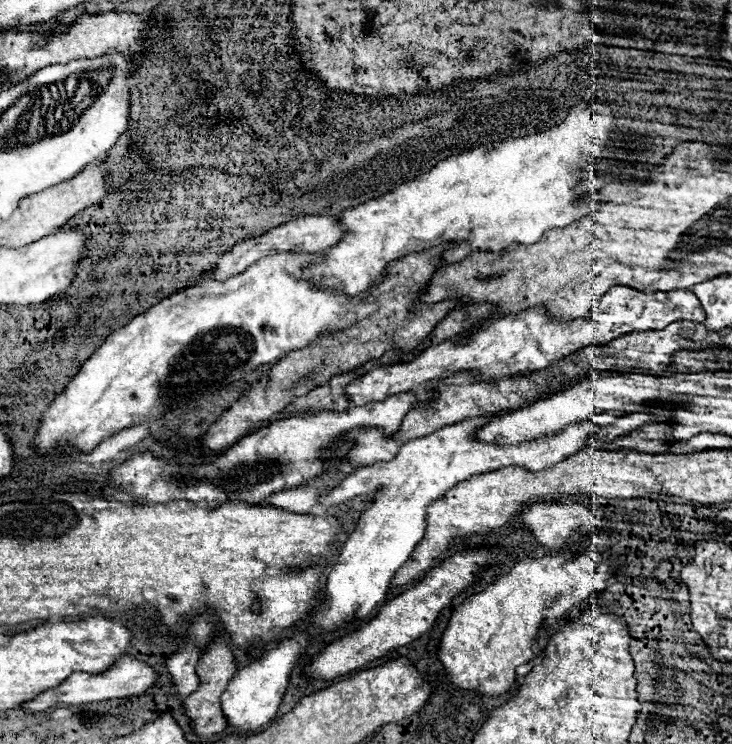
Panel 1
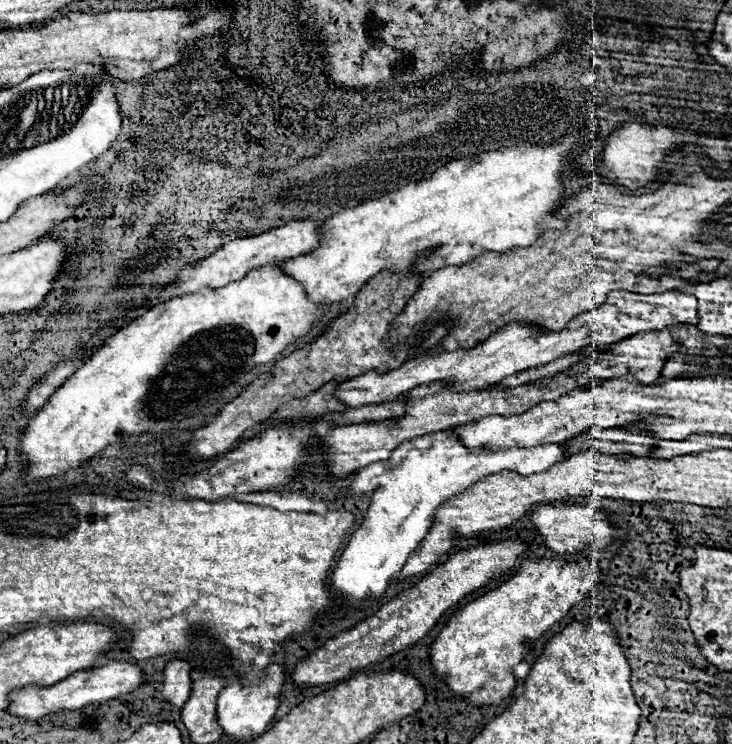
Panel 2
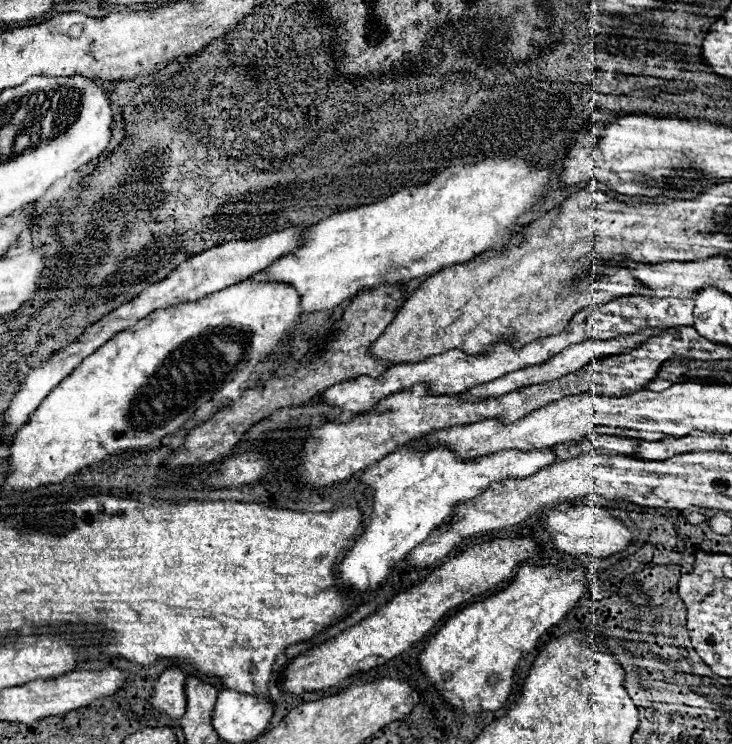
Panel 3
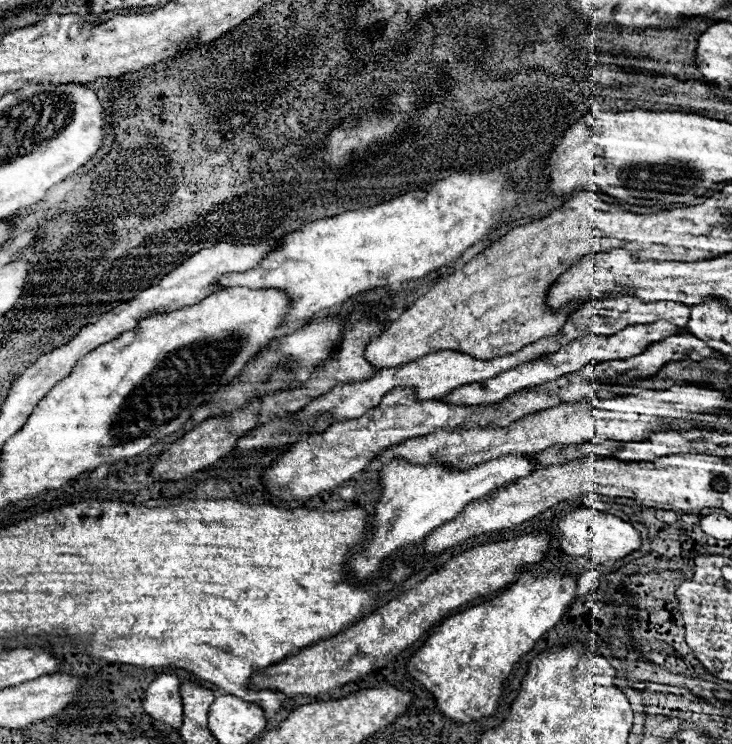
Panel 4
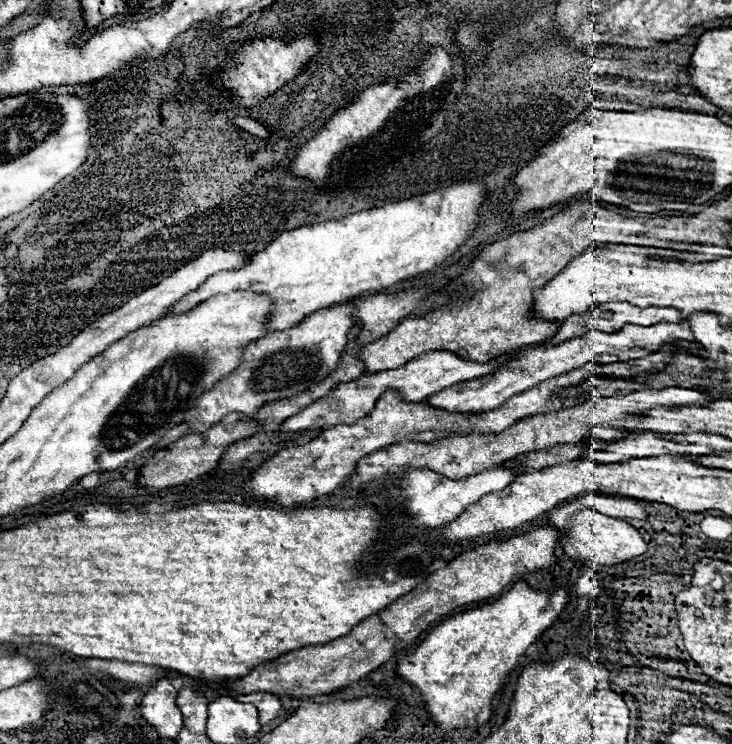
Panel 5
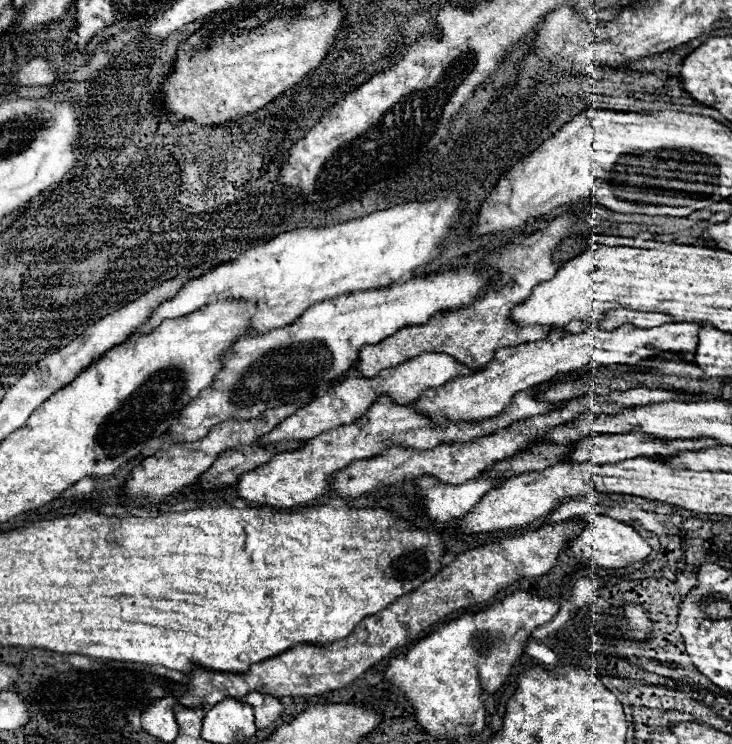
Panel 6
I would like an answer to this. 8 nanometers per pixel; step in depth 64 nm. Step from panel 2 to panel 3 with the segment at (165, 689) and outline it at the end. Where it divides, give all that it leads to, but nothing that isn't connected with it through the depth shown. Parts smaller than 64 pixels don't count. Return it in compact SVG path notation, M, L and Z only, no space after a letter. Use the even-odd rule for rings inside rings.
M178 666L162 672L162 676L154 682L154 694L150 698L152 708L172 720L180 720L186 706L184 680L186 674Z

